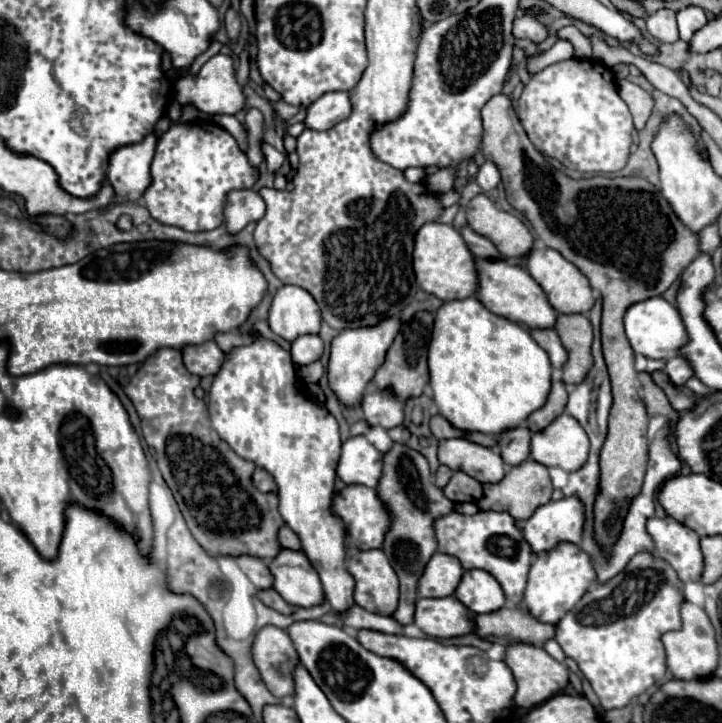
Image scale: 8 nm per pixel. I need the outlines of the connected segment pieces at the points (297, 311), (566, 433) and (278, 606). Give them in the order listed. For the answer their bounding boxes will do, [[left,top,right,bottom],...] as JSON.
[[268,285,320,341],[530,413,590,473],[258,589,292,615]]

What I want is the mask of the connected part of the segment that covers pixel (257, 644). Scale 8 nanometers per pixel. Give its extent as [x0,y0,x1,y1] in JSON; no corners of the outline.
[252,627,298,699]

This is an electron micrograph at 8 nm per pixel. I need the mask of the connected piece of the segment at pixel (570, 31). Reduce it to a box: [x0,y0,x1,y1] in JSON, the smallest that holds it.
[556,25,592,61]

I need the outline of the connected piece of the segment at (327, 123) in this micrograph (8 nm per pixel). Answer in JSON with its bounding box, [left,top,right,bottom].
[306,91,350,131]

